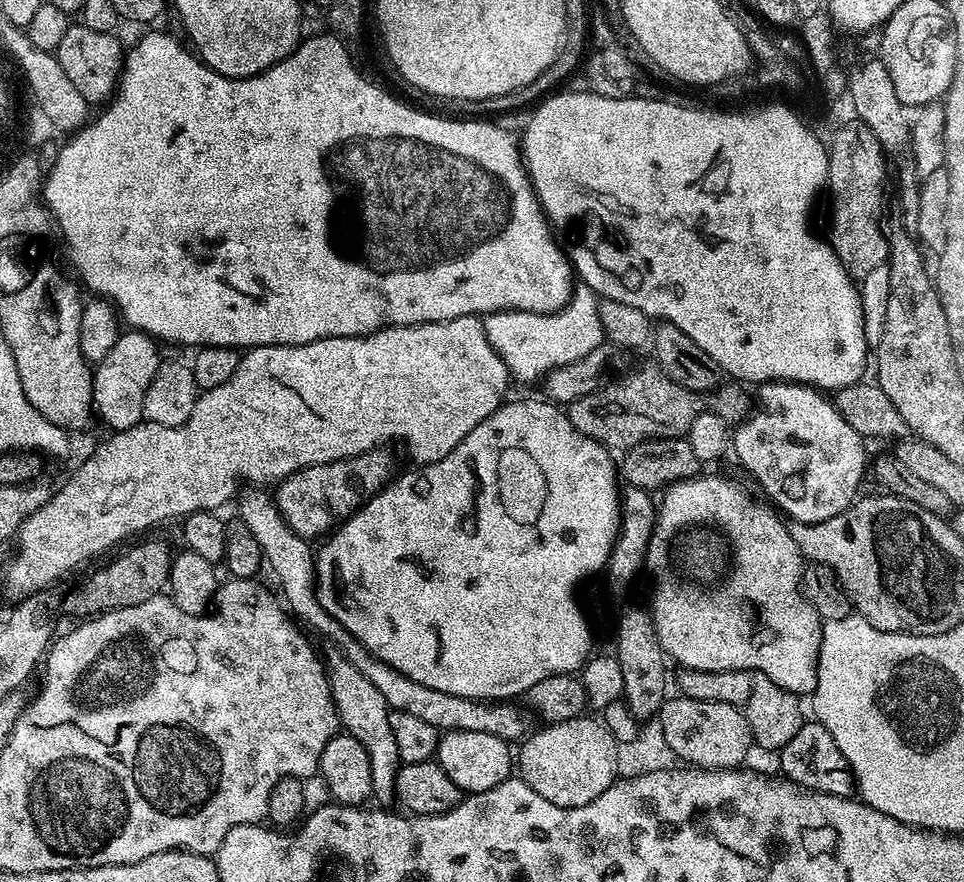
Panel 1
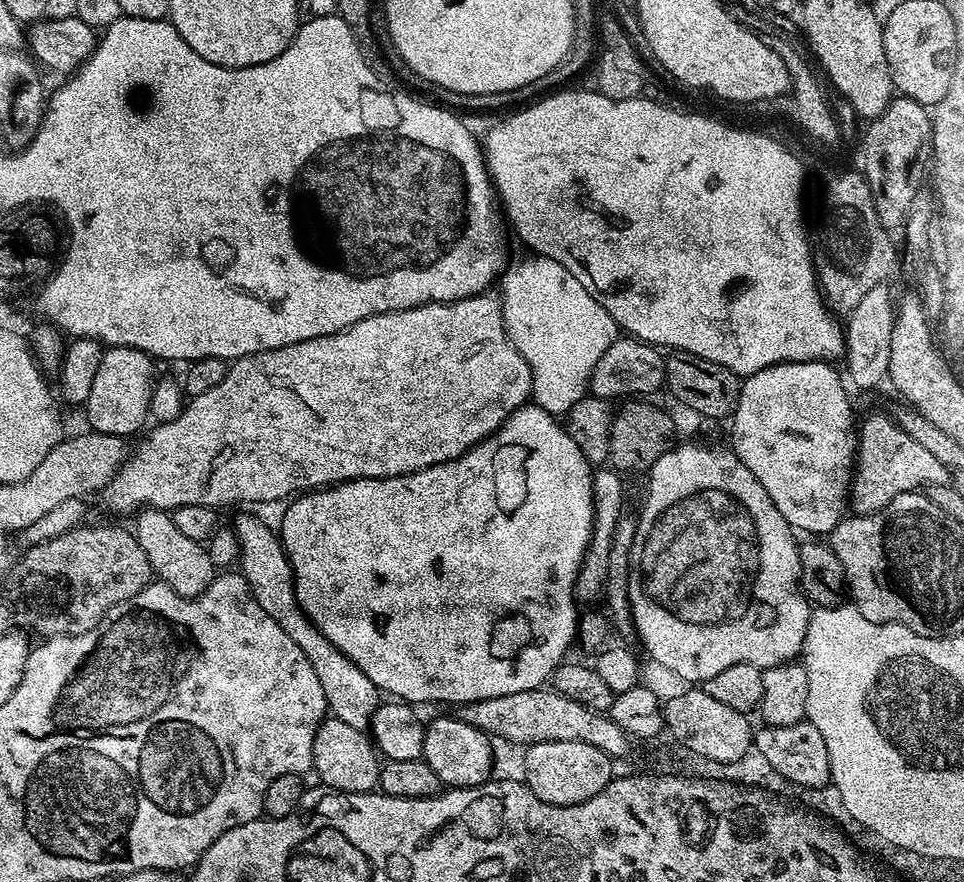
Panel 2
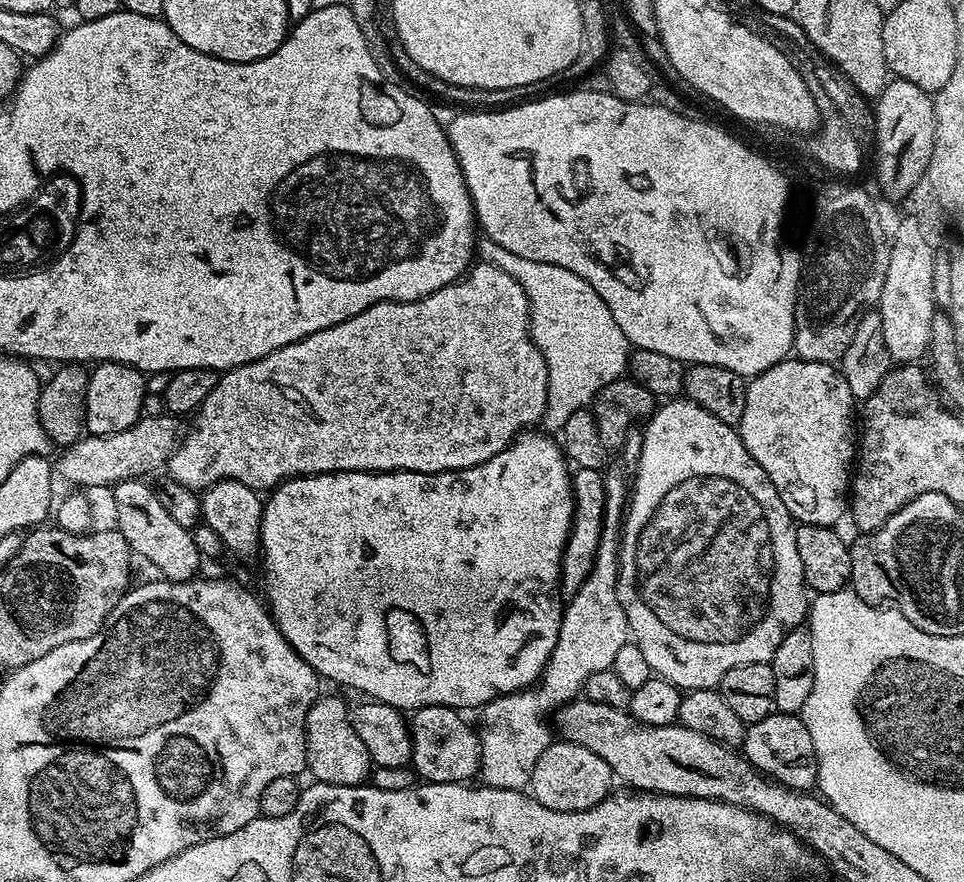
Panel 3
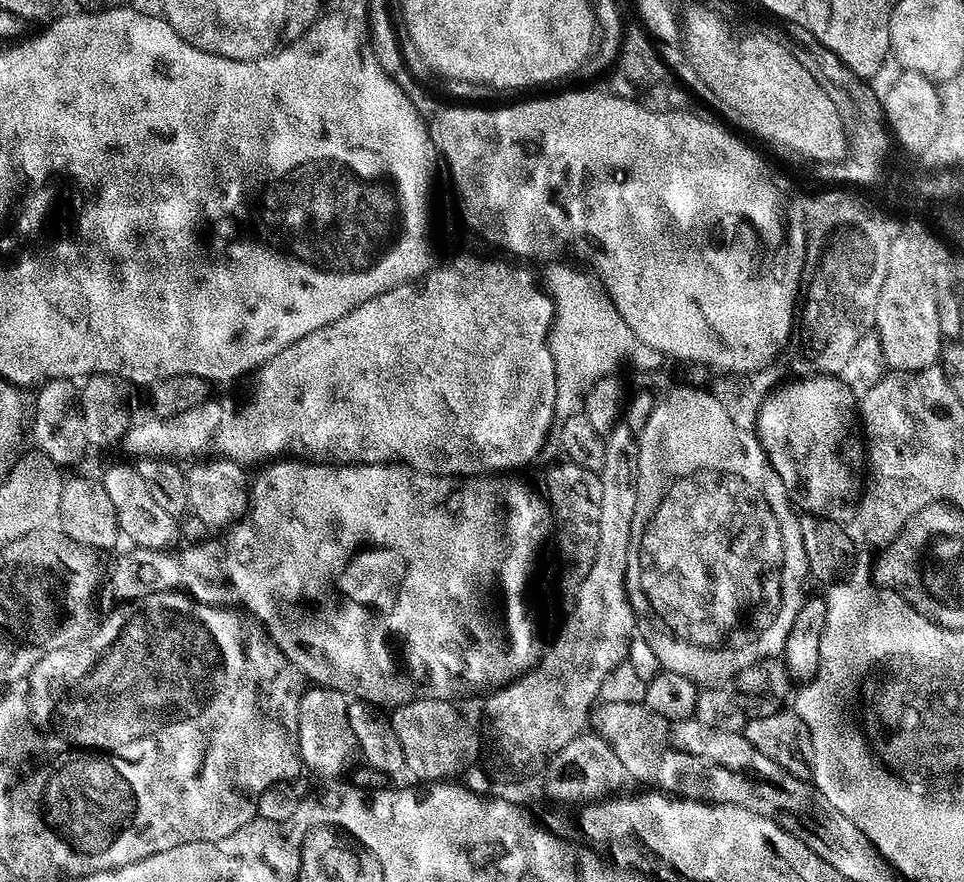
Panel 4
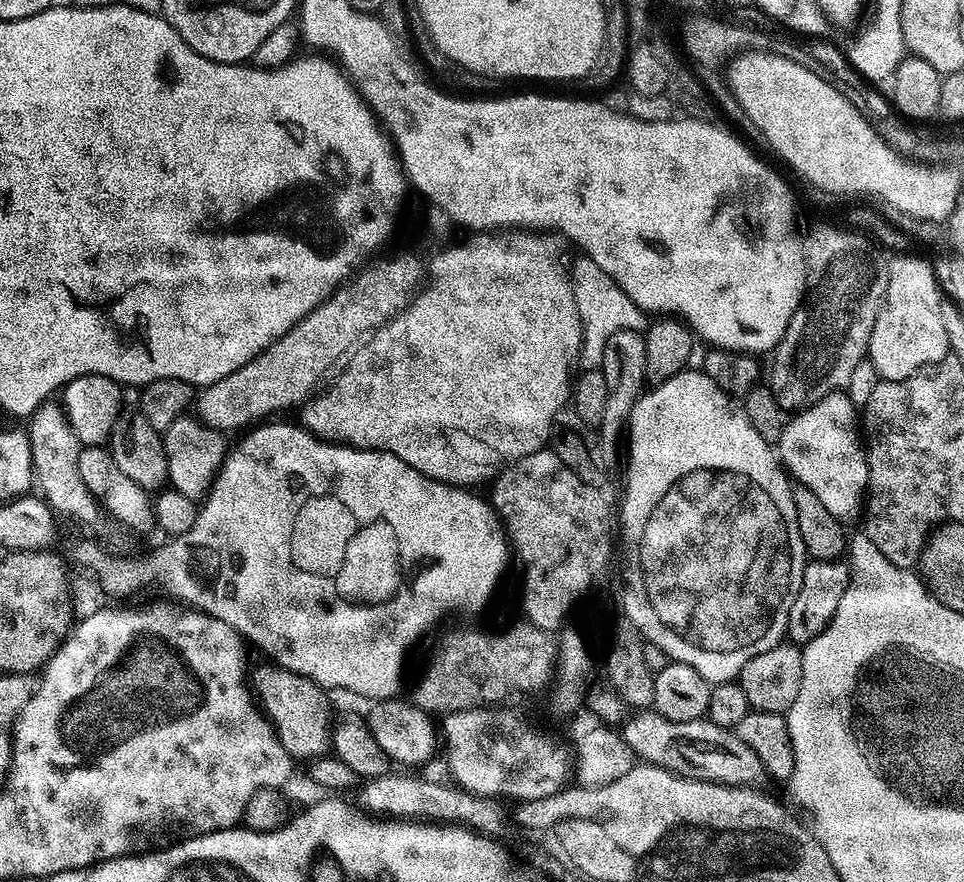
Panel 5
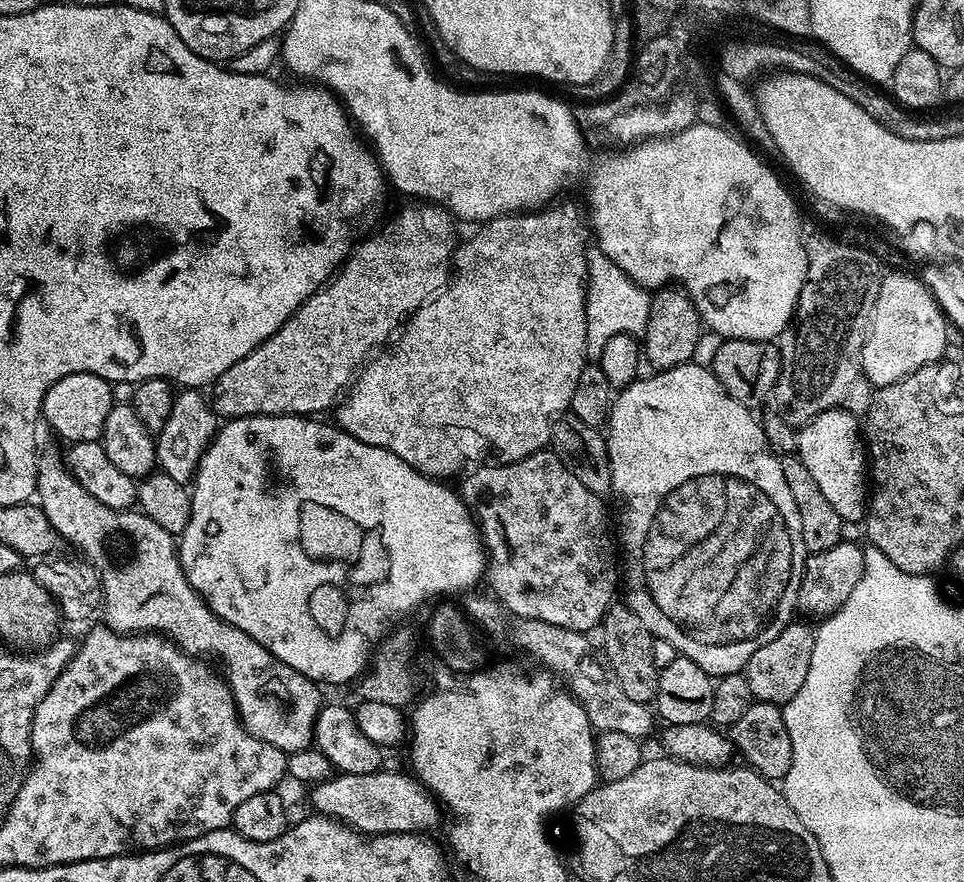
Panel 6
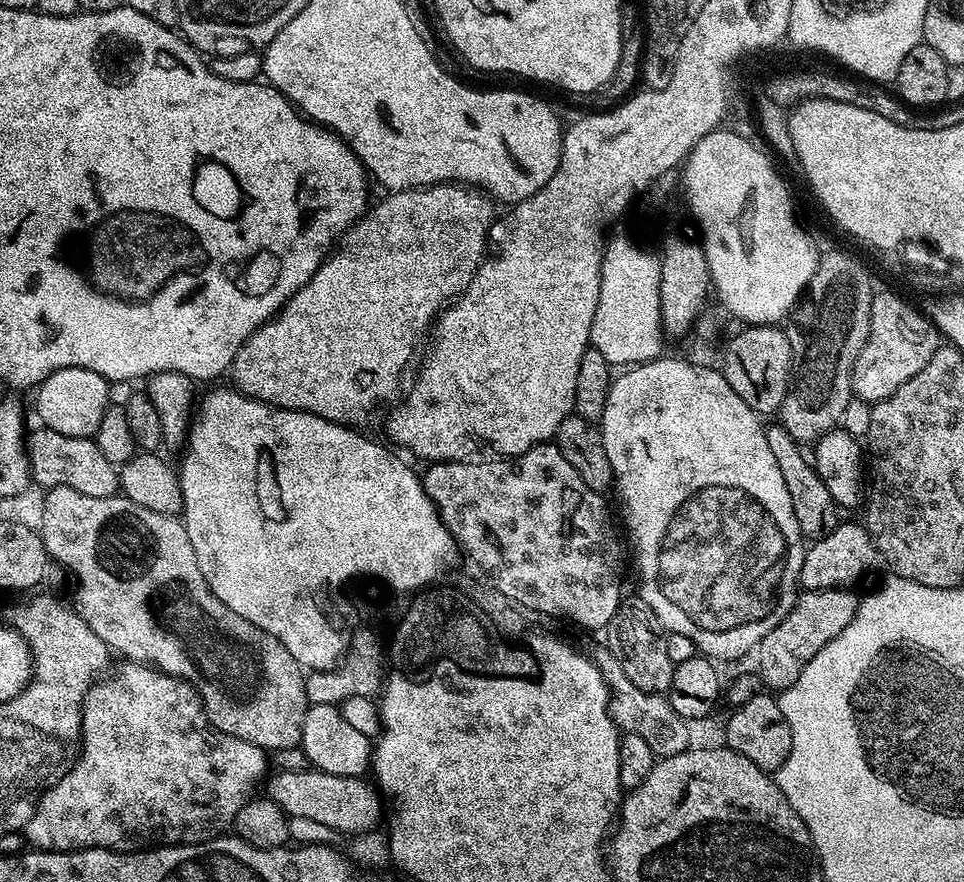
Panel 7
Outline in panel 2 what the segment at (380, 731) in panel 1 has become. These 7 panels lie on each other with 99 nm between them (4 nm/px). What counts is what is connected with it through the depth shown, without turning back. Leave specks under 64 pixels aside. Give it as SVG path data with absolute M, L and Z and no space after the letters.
M240 516L236 521L231 521L230 527L236 532L236 537L240 543L240 563L238 571L246 578L246 582L252 591L252 597L294 638L294 646L310 658L310 666L314 666L314 674L318 674L318 683L322 686L322 694L326 694L329 713L335 719L347 722L354 726L354 730L362 733L369 731L374 714L380 709L382 703L382 693L380 689L338 650L312 624L312 620L300 608L300 603L296 597L296 581L292 578L292 567L288 561L288 553L285 552L280 537L264 520L259 520L256 516Z

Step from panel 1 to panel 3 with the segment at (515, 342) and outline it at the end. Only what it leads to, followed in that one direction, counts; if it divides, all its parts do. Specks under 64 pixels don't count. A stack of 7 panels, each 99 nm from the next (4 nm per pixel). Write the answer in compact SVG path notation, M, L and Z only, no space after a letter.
M487 238L477 243L474 252L483 263L498 266L498 270L506 270L506 274L517 280L526 294L528 331L532 333L532 340L538 346L548 371L548 397L542 424L549 433L559 433L560 428L566 426L570 414L588 408L602 390L602 386L625 375L630 362L630 345L626 334L618 330L618 322L614 322L610 306L606 306L606 302L598 298L594 286L590 286L590 282L586 282L583 278L578 278L578 274L570 274L570 270L562 270L562 266L550 266L546 262L530 262L518 254L510 254L510 250L498 246L498 242Z

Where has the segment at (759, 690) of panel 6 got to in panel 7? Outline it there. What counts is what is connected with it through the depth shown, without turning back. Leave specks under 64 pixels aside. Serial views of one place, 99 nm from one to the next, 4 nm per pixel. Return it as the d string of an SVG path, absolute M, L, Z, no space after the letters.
M847 587L801 591L790 614L786 614L786 618L782 618L782 622L778 622L778 626L774 626L774 630L770 630L770 634L766 634L758 646L758 671L763 687L768 690L783 690L798 682L798 674L802 674L810 658L814 658L822 646L829 644L834 637L842 634L842 630L846 630L846 626L850 626L860 602L861 597L855 596Z

